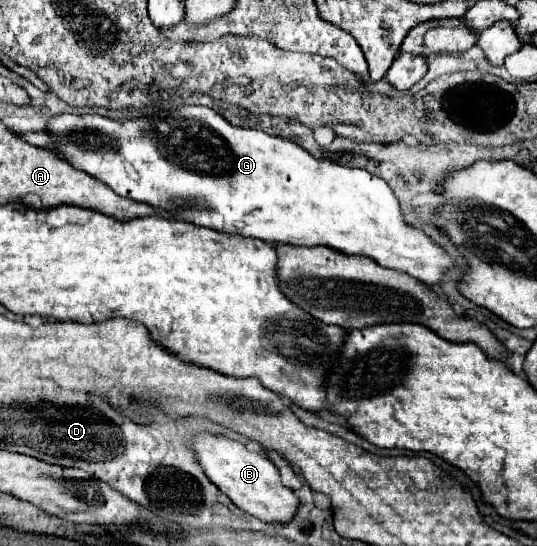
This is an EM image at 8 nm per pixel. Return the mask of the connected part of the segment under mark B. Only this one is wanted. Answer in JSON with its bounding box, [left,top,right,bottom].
[192,434,300,524]

